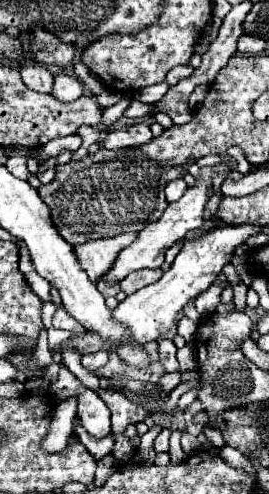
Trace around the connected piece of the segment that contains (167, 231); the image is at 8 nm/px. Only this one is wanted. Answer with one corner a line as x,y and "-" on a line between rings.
203,167
201,169
203,177
197,179
197,187
191,187
185,191
185,195
177,201
177,203
171,203
165,213
161,215
161,219
157,223
151,223
145,231
139,231
137,233
137,239
125,247
121,251
121,255
115,259
113,267
107,271
107,275
103,275
101,279
109,285
113,283
119,283
123,281
129,273
133,271
139,271
139,269
159,269
161,263
165,261
165,251
177,243
179,239
185,239
185,235
193,229
199,229
203,225
203,209
207,205
207,187
211,185
211,177
213,177
213,169
209,167

